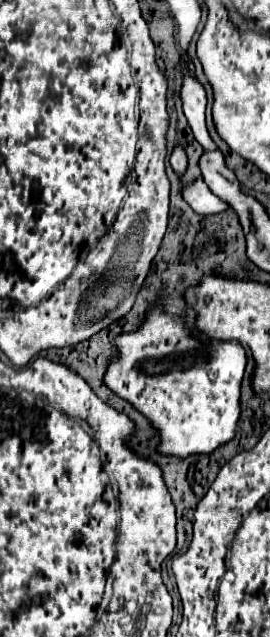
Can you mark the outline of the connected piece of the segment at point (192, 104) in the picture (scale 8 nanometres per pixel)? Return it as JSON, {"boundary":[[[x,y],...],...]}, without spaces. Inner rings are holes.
{"boundary":[[[183,65],[183,89],[181,89],[181,99],[183,99],[183,111],[185,117],[189,121],[189,127],[193,129],[195,139],[201,143],[201,147],[205,151],[215,151],[217,145],[213,143],[213,139],[209,137],[207,125],[205,125],[205,107],[207,107],[207,99],[205,99],[205,89],[203,85],[193,79],[185,65]]]}

